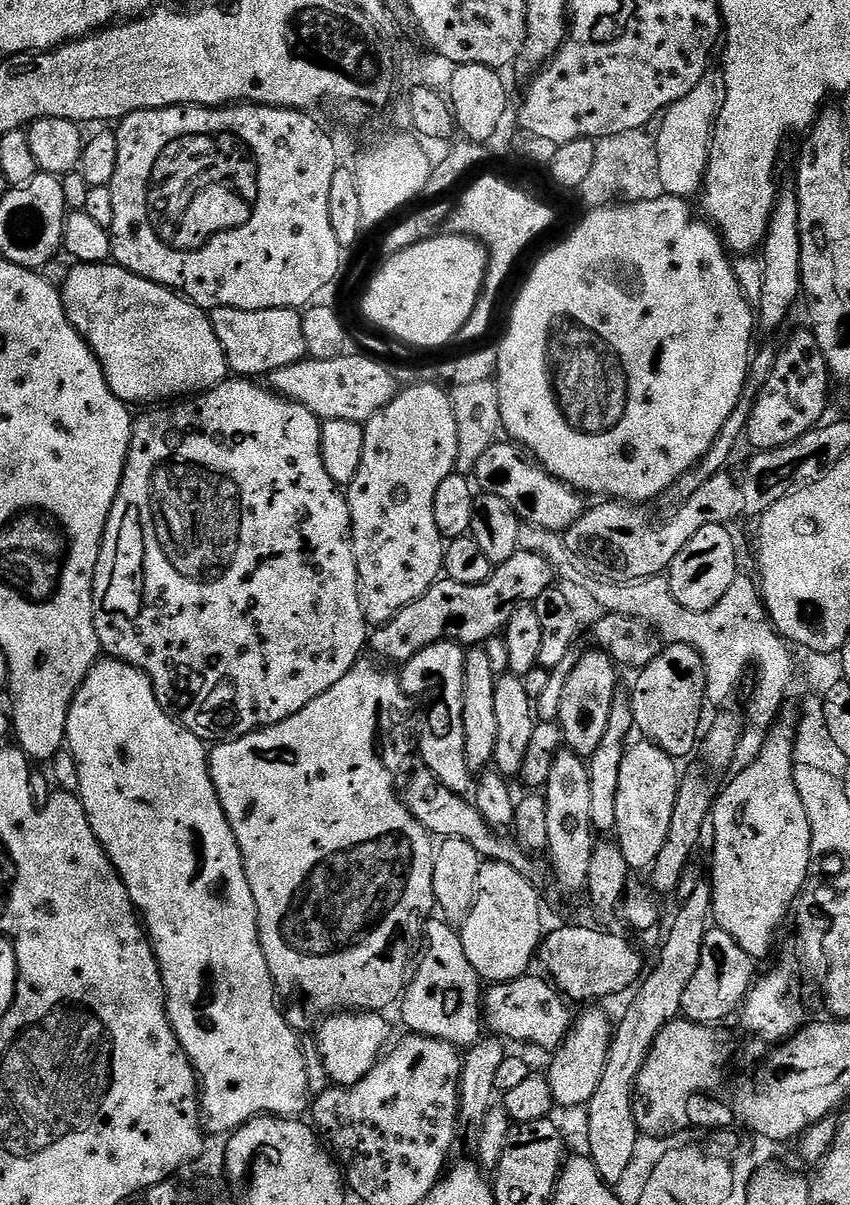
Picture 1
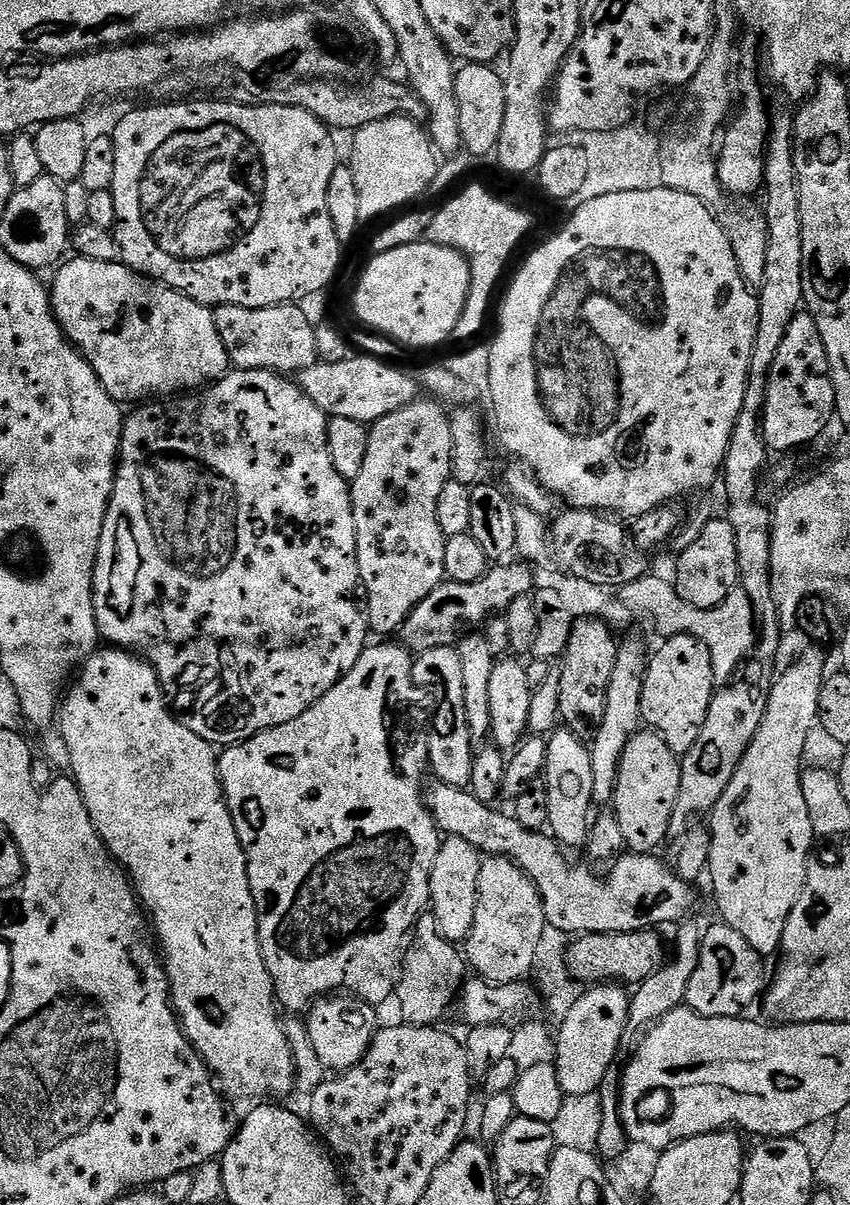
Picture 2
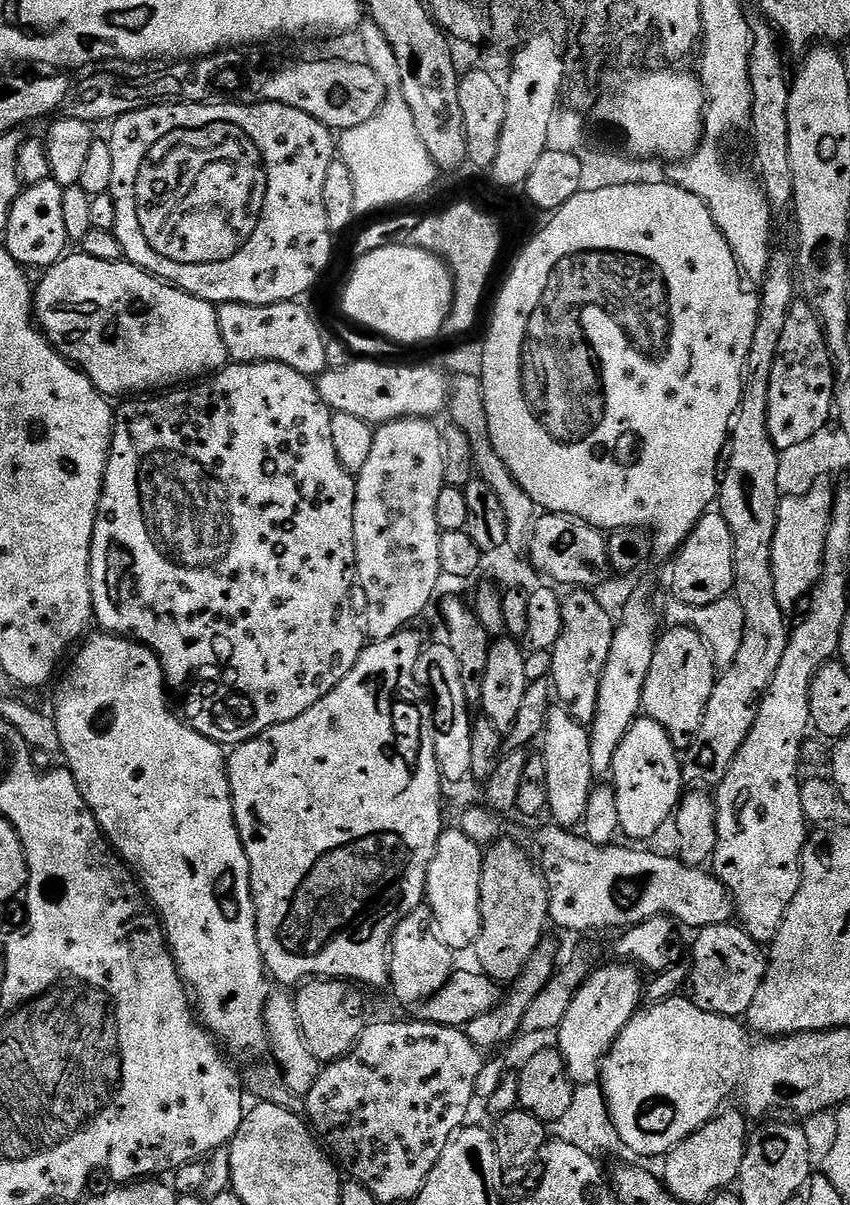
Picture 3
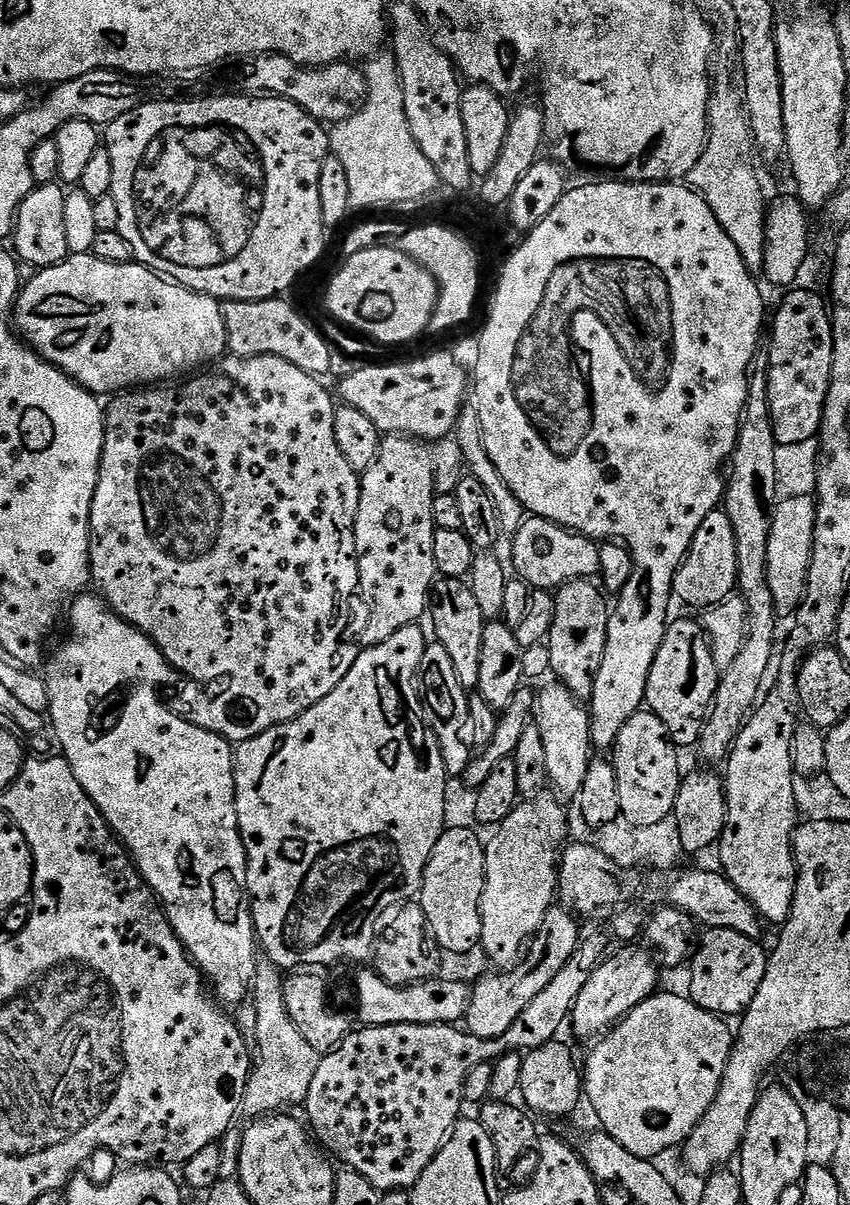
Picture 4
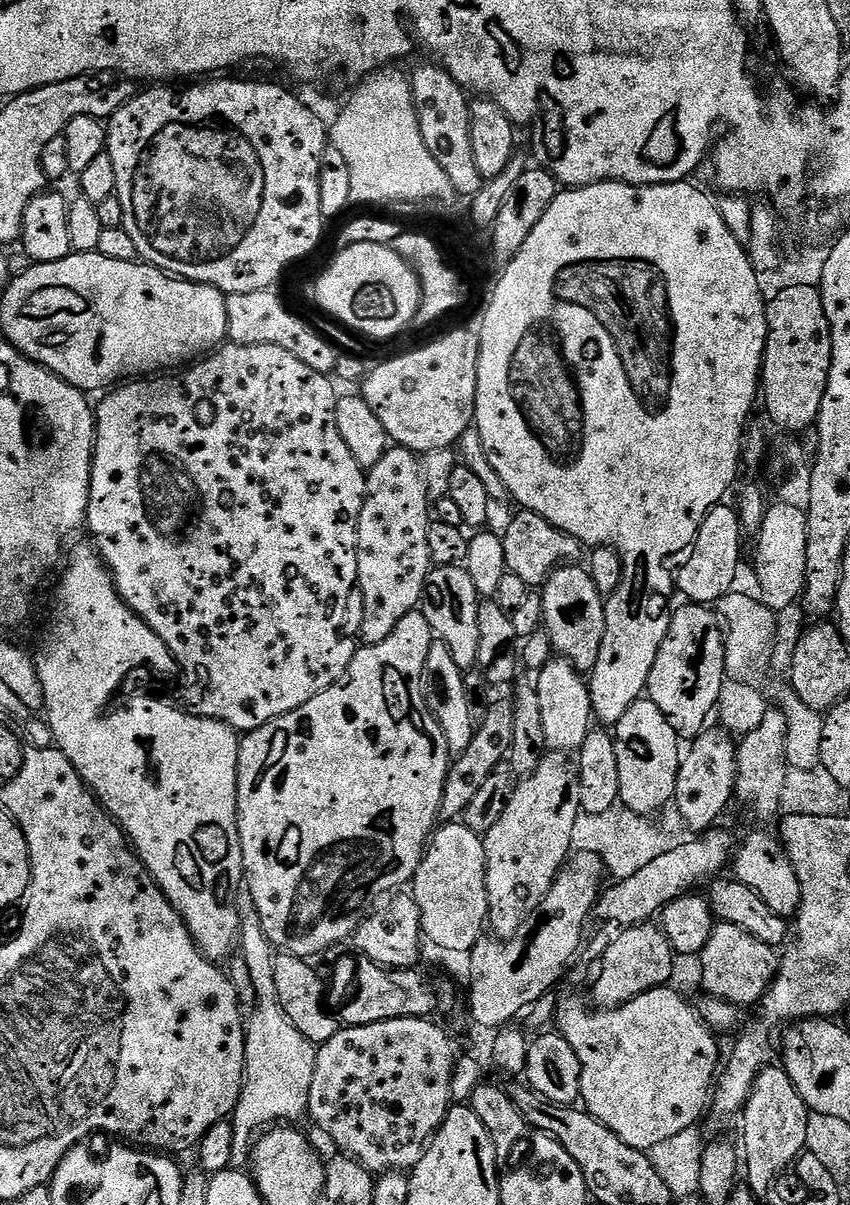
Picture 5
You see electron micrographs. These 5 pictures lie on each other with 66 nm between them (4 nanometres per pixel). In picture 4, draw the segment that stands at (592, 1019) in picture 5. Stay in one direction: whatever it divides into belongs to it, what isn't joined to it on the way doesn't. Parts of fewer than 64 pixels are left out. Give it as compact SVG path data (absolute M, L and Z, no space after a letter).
M660 990L653 995L647 996L633 1012L629 1012L623 1020L607 1029L593 1043L597 1044L593 1046L592 1053L588 1056L588 1061L583 1061L582 1064L582 1092L587 1099L588 1096L592 1099L592 1108L596 1111L596 1116L604 1123L601 1124L603 1131L610 1133L622 1146L626 1146L626 1150L630 1150L630 1154L634 1154L643 1160L652 1160L662 1154L664 1150L683 1145L694 1130L694 1126L698 1126L698 1122L702 1122L706 1110L710 1110L710 1102L714 1102L714 1098L718 1094L718 1086L722 1082L722 1074L726 1070L726 1062L732 1053L734 1036L733 1033L728 1033L728 1028L724 1024L727 1023L717 1016L715 1012L708 1012L705 1008L699 1008L687 995L675 996L672 992Z

